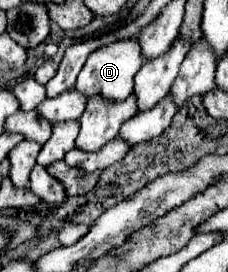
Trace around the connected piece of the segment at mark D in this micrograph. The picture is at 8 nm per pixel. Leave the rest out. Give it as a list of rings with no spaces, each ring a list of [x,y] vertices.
[[[138,38],[112,42],[108,46],[102,46],[102,48],[94,50],[88,56],[84,68],[78,74],[78,80],[76,80],[74,88],[84,92],[88,98],[96,96],[96,94],[102,94],[108,100],[124,100],[124,96],[128,96],[134,90],[134,74],[140,70],[142,64],[144,64],[144,56],[142,56]]]

